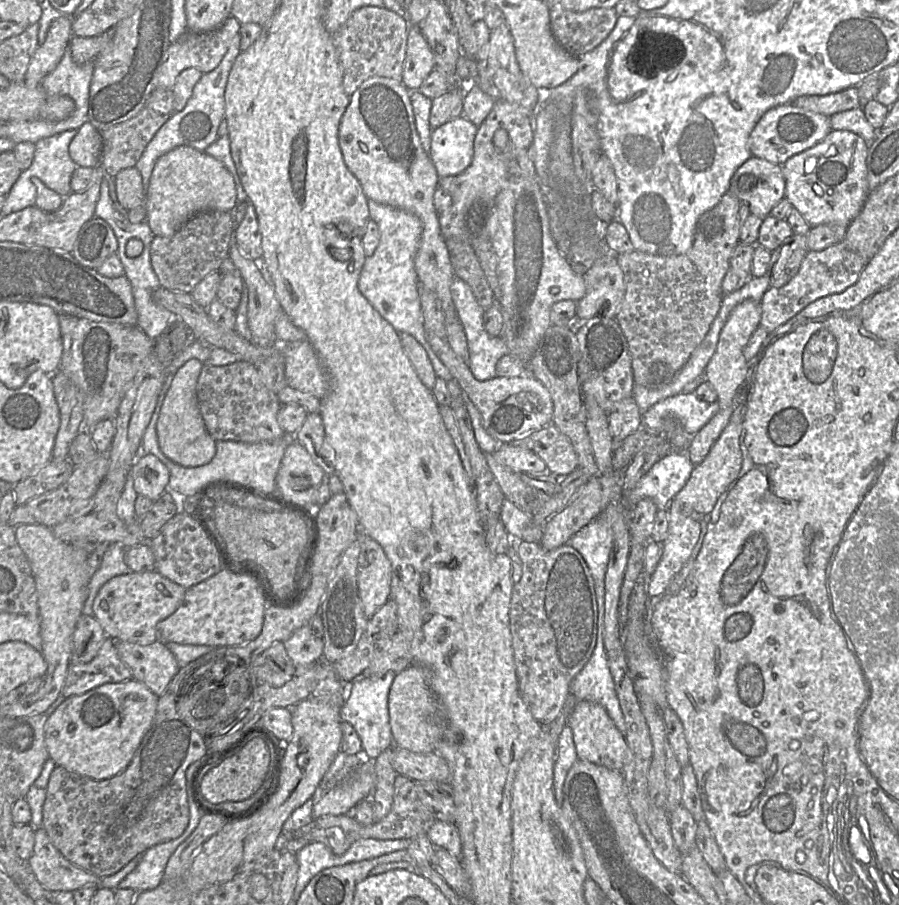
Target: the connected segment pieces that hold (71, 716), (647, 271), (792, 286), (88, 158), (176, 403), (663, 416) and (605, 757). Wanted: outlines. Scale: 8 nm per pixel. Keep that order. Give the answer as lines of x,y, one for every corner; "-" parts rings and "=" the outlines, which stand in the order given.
135,679
106,683
85,694
66,698
48,716
45,724
45,745
56,765
93,780
110,779
124,771
132,761
156,714
158,696
=
726,192
716,206
706,211
698,219
695,228
693,245
691,249
686,253
679,255
654,255
641,252
638,250
633,250
629,253
617,255
618,264
623,273
625,294
621,302
621,305
618,308
617,313
615,315
615,320
619,324
628,345
628,350
631,357
631,368
633,372
634,384
642,385
650,389
655,389
669,383
686,364
691,354
698,347
698,345
703,341
711,327
712,322
714,321
720,310
720,306
723,299
722,281
725,275
727,274
728,270
730,269
730,259
732,253
737,244
740,242
739,237
741,228
749,214
750,209
747,203
740,200
731,192
=
843,242
820,251
808,251
799,271
787,284
779,288
770,286
764,293
760,325
768,333
774,332
819,298
844,291
857,281
867,262
=
85,122
77,131
69,145
69,155
79,167
95,168
100,164
102,137
89,122
=
192,358
177,370
166,393
156,426
162,453
184,467
205,465
216,453
216,440
207,431
197,401
197,381
202,367
201,361
=
694,392
667,397
642,414
642,428
651,434
663,434
668,421
677,421
693,436
719,411
718,402
701,401
=
588,700
579,701
567,722
573,732
579,760
586,760
612,770
623,771
629,756
626,738
602,705

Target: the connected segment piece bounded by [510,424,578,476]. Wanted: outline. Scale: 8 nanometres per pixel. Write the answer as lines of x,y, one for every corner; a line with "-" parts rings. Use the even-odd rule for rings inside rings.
547,425
510,443
535,452
552,474
567,476
578,468
578,457
570,440
555,425

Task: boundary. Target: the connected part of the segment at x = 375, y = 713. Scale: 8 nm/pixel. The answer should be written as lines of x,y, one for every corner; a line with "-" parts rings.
389,671
380,677
361,676
348,685
346,702
340,710
340,719
352,725
358,733
365,758
376,759
381,752
394,745
391,731
388,696
398,673

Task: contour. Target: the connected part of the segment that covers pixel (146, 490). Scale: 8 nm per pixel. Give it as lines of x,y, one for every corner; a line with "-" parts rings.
141,454
131,468
136,493
157,500
168,490
170,472
168,468
152,454

